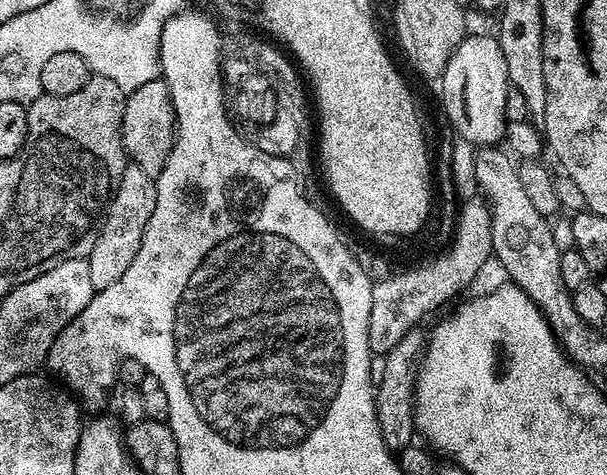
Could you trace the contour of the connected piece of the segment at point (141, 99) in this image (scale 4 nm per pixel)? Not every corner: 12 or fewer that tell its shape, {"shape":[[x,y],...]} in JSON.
{"shape":[[165,80],[126,96],[128,160],[154,179],[171,155],[177,116]]}

